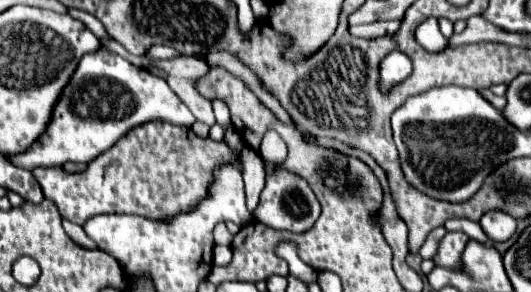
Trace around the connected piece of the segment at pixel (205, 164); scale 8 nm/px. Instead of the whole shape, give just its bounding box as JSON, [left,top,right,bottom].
[32,121,238,225]

